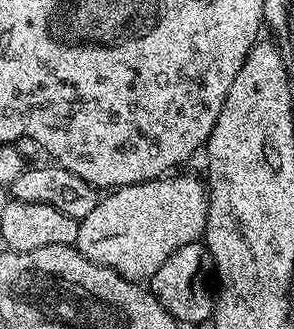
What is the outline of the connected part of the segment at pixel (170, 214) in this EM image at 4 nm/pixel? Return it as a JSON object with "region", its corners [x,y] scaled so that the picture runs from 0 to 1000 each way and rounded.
{"region":[[[558,532],[527,541],[524,550],[483,550],[463,562],[412,562],[398,574],[374,578],[361,593],[340,596],[337,614],[316,629],[316,641],[303,641],[303,653],[289,653],[282,669],[269,675],[269,699],[262,702],[262,726],[252,754],[269,769],[333,805],[354,805],[364,818],[381,818],[391,830],[408,830],[425,848],[442,854],[497,857],[527,839],[531,824],[548,812],[548,799],[561,799],[561,787],[575,787],[575,775],[588,775],[588,763],[602,763],[616,751],[629,751],[643,739],[680,729],[704,705],[704,565],[687,547],[677,550],[663,538],[595,538],[609,532]]]}

